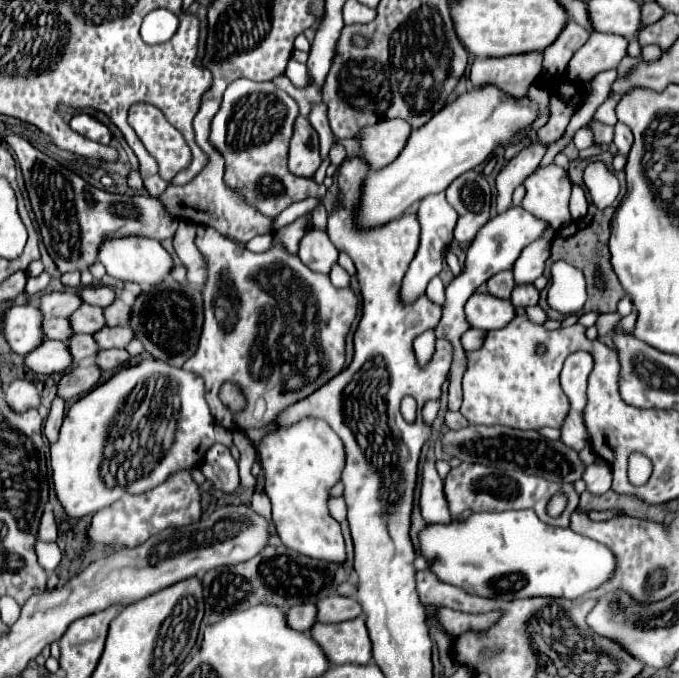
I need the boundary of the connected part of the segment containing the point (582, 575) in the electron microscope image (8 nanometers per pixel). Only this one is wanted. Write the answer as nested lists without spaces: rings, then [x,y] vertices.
[[[503,511],[503,513],[473,513],[465,523],[451,521],[449,525],[427,525],[419,535],[421,551],[431,559],[431,569],[441,581],[447,581],[463,591],[479,597],[513,601],[523,597],[563,597],[577,599],[603,583],[617,569],[617,557],[607,545],[587,539],[571,529],[561,529],[539,521],[533,511]]]

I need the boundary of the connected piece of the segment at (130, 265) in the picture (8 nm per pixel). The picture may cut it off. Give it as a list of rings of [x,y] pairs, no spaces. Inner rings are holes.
[[[121,237],[105,241],[99,249],[99,261],[105,265],[107,275],[119,281],[133,281],[139,285],[159,285],[175,267],[173,257],[165,251],[165,247],[159,241],[143,237]]]

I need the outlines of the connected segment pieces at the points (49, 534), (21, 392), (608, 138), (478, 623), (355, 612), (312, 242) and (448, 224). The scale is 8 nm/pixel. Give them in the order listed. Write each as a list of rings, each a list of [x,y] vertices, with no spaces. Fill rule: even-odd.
[[[47,507],[47,509],[43,511],[43,515],[41,515],[37,537],[43,539],[43,541],[55,541],[55,539],[57,539],[57,525],[55,525],[55,519],[53,519],[53,511],[51,511],[51,507]]]
[[[17,379],[5,389],[7,403],[17,411],[27,411],[29,407],[39,407],[39,393],[31,381]]]
[[[589,123],[589,127],[593,129],[593,133],[595,133],[595,143],[599,143],[599,145],[609,145],[611,141],[613,141],[613,127],[609,127],[609,125],[601,125],[601,123]]]
[[[441,607],[439,623],[443,625],[443,629],[449,635],[459,637],[467,631],[487,631],[489,627],[493,627],[499,621],[501,615],[503,615],[501,609],[495,609],[491,613],[463,613],[463,611]]]
[[[331,595],[325,597],[323,601],[317,601],[317,609],[319,609],[321,623],[341,623],[341,621],[355,619],[363,613],[361,605],[355,599],[343,595]]]
[[[311,227],[299,243],[299,259],[315,273],[329,273],[331,265],[337,263],[337,247],[329,241],[325,231]]]
[[[445,193],[425,197],[419,205],[417,217],[419,217],[419,223],[421,223],[421,243],[419,243],[419,251],[417,251],[415,259],[411,261],[411,265],[409,265],[409,269],[403,277],[403,283],[401,283],[399,299],[403,301],[403,305],[413,305],[421,295],[425,295],[425,289],[427,289],[429,281],[441,273],[441,263],[443,263],[445,251],[447,251],[447,247],[453,239],[455,223],[459,219],[457,211],[445,199]]]

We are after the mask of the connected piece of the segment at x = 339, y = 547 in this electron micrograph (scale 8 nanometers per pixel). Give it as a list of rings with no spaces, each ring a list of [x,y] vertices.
[[[301,419],[289,427],[269,431],[257,445],[265,473],[265,493],[273,505],[277,535],[289,549],[325,561],[345,561],[341,525],[329,513],[331,487],[343,471],[343,443],[337,433],[319,419]]]

